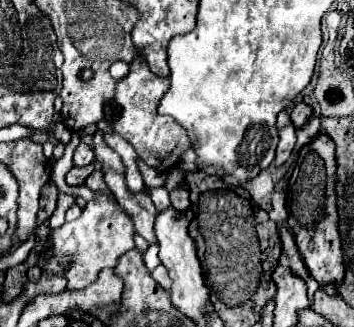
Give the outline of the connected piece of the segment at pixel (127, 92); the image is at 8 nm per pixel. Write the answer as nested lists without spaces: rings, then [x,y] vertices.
[[[135,57],[129,67],[131,67],[129,75],[125,79],[117,81],[115,99],[119,101],[117,105],[121,107],[121,115],[117,121],[111,123],[111,127],[117,135],[121,135],[135,149],[139,149],[139,157],[145,163],[149,163],[149,165],[157,163],[155,169],[159,173],[163,173],[171,165],[177,163],[177,159],[191,147],[191,141],[187,137],[187,131],[177,121],[157,113],[157,105],[159,105],[165,89],[169,89],[169,79],[157,77],[155,73],[151,73],[151,69],[147,67],[143,57]]]

